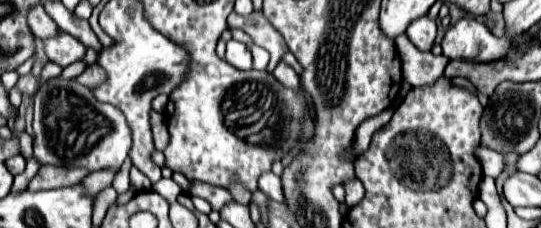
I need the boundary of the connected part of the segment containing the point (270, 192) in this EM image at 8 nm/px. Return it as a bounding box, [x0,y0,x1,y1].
[259,172,283,202]

